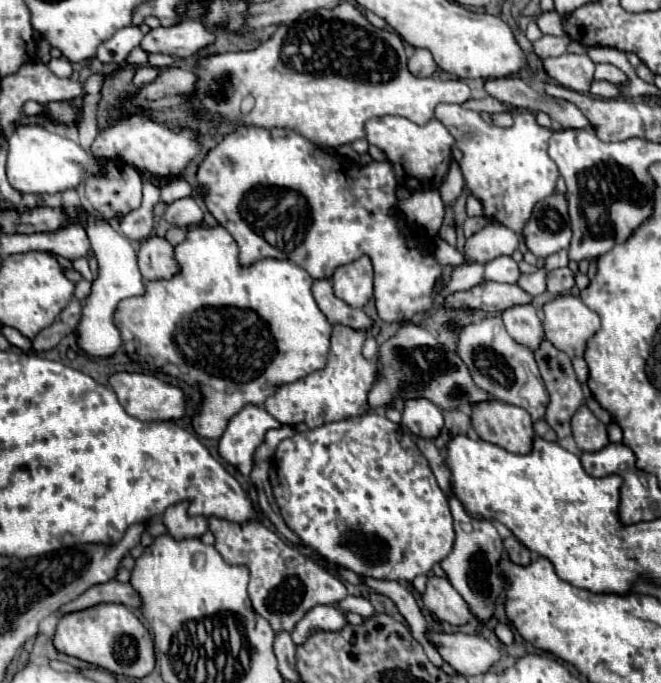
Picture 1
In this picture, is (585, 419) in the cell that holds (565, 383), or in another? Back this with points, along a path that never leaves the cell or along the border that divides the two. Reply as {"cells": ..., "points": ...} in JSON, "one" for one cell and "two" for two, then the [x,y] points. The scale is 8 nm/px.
{"cells":"two","points":[[571,439],[572,417],[578,412],[578,409],[585,403]]}

